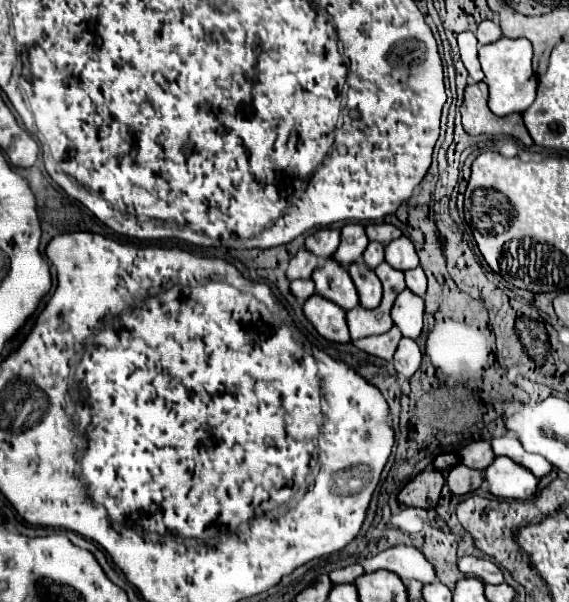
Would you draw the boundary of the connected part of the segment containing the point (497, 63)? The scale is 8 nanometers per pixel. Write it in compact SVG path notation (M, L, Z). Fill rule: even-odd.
M501 37L479 49L479 63L485 73L485 83L489 85L489 109L495 115L505 117L511 113L525 113L525 109L535 101L537 77L531 69L531 57L533 49L525 39Z

